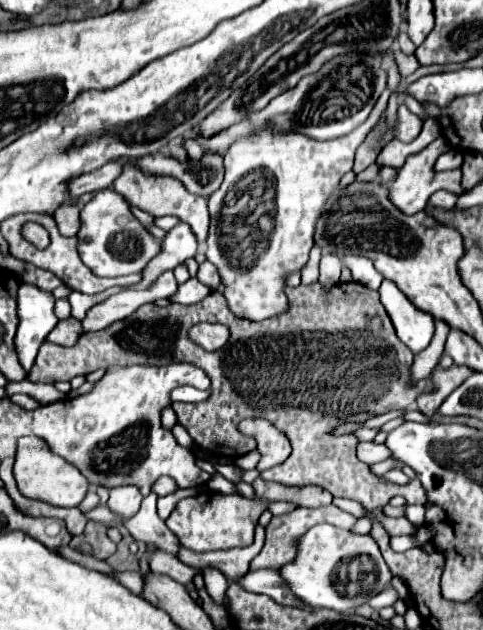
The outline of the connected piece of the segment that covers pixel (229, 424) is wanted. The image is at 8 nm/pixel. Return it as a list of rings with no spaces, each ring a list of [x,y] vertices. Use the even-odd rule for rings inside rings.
[[[319,283],[287,287],[289,311],[277,317],[271,317],[261,323],[251,323],[247,319],[237,319],[221,293],[209,293],[203,301],[195,305],[179,305],[171,303],[167,307],[157,307],[153,303],[141,305],[127,319],[115,321],[107,329],[99,333],[85,333],[77,339],[73,347],[55,347],[55,343],[45,341],[39,348],[39,355],[27,379],[51,383],[51,381],[71,381],[77,375],[89,375],[95,369],[109,369],[111,365],[169,365],[169,363],[193,363],[203,369],[211,379],[209,399],[205,403],[174,402],[171,407],[177,413],[177,421],[187,429],[191,439],[199,449],[205,449],[211,457],[227,457],[237,459],[256,449],[256,441],[238,430],[239,421],[247,417],[263,417],[269,419],[277,429],[281,429],[289,437],[292,453],[285,463],[273,467],[261,478],[275,481],[287,486],[303,487],[303,485],[319,485],[331,491],[333,497],[347,497],[363,503],[369,511],[381,509],[389,503],[391,497],[403,495],[407,503],[425,503],[423,487],[417,479],[411,481],[411,489],[403,485],[395,485],[385,477],[371,473],[371,469],[355,459],[355,447],[359,439],[355,435],[331,435],[331,431],[343,423],[365,423],[375,415],[383,415],[389,409],[409,407],[421,391],[433,391],[431,379],[421,379],[419,383],[411,383],[411,351],[405,347],[395,335],[393,323],[379,301],[379,293],[361,285],[361,283],[339,283],[329,295],[323,295],[323,287]],[[371,317],[381,317],[381,329],[371,331]],[[195,323],[223,323],[231,331],[231,341],[219,351],[205,351],[193,345],[187,339],[187,329]]]

